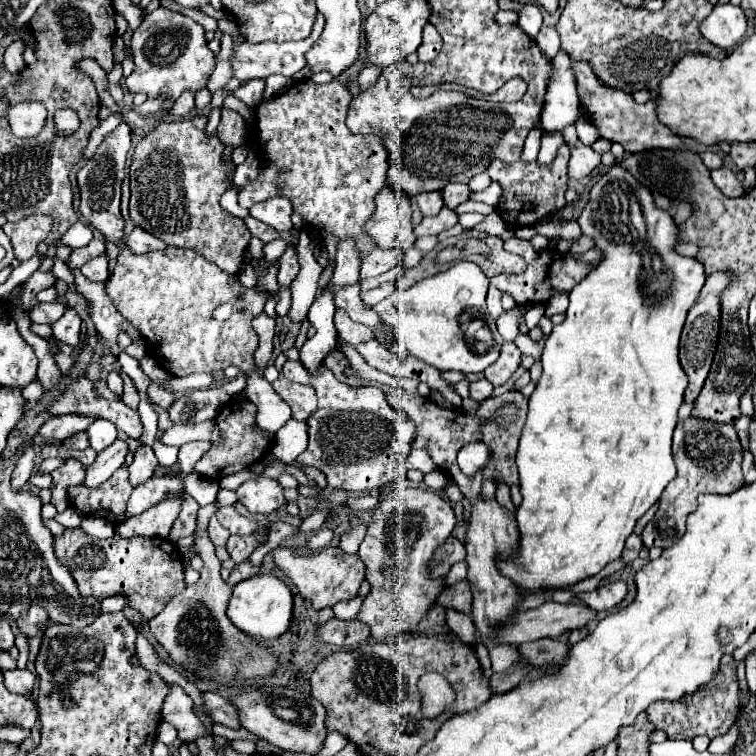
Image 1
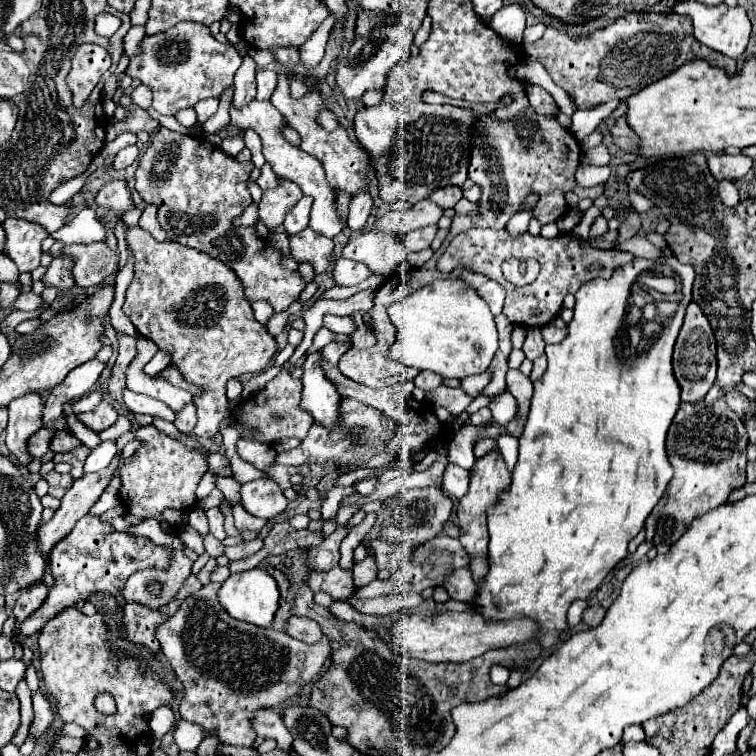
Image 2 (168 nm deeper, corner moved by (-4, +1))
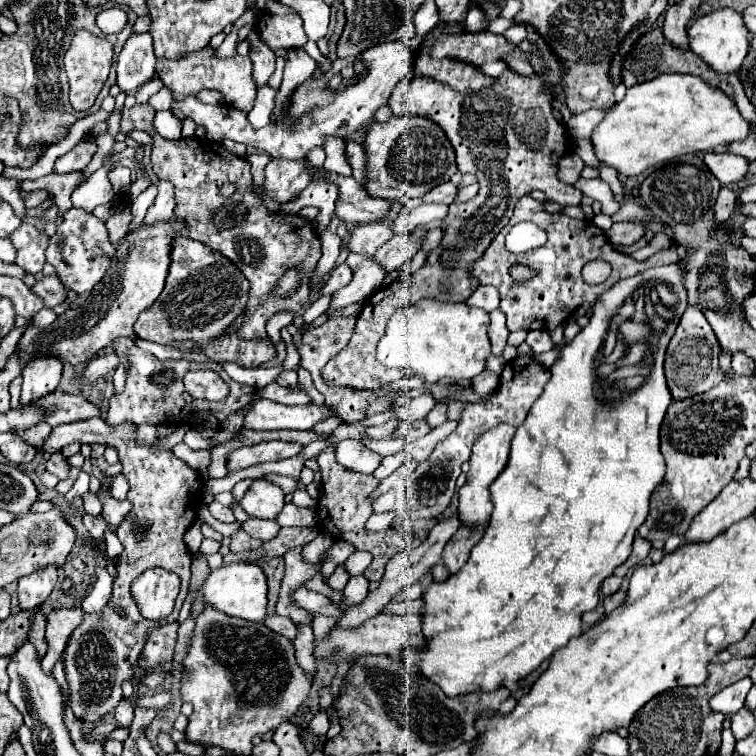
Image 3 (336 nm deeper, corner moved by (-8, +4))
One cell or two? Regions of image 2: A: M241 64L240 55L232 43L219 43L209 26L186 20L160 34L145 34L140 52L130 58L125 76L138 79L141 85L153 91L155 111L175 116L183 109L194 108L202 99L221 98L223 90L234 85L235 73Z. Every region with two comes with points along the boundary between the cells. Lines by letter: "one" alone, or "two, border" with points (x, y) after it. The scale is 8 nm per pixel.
A: one

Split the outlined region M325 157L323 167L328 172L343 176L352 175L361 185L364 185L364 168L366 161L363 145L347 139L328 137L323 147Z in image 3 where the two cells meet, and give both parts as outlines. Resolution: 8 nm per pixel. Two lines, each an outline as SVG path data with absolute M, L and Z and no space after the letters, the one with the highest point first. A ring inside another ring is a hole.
M328 137L323 147L325 157L323 167L328 172L337 173L343 176L352 175L352 168L346 155L346 145L343 139Z
M351 139L344 141L344 144L346 145L347 159L352 168L352 176L355 180L358 180L361 185L364 185L365 148L363 145Z

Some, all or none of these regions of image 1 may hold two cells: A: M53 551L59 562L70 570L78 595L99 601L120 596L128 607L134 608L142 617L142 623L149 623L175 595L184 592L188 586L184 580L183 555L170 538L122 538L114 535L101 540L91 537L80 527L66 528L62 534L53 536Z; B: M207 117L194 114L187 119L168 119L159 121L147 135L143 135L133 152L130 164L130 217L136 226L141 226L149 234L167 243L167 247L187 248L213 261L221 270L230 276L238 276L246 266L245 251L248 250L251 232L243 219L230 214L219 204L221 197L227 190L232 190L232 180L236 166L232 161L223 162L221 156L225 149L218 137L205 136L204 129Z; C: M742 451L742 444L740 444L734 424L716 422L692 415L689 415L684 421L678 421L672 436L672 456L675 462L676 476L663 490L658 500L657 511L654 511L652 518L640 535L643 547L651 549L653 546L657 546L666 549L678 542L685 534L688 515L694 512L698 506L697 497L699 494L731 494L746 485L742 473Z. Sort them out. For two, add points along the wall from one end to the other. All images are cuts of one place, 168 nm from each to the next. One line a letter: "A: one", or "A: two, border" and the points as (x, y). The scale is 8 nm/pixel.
A: one
B: one
C: one

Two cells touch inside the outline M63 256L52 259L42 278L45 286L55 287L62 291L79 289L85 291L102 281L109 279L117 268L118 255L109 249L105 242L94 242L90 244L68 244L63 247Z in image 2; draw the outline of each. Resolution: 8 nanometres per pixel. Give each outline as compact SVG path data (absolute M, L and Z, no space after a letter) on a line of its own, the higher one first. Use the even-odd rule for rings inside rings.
M105 242L68 244L63 257L74 258L72 266L75 289L85 291L109 279L117 268L118 255Z
M59 256L52 259L42 278L45 286L55 287L62 291L70 291L75 289L72 266L74 266L74 258Z

